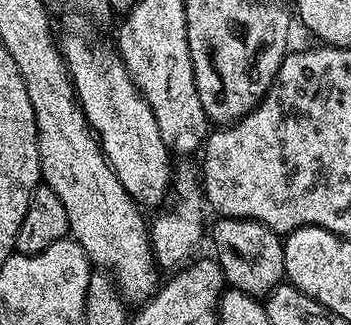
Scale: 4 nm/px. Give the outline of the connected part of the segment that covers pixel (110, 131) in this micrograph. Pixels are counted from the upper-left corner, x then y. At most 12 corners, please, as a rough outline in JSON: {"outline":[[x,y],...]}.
{"outline":[[112,44],[60,47],[77,102],[138,205],[175,165]]}

